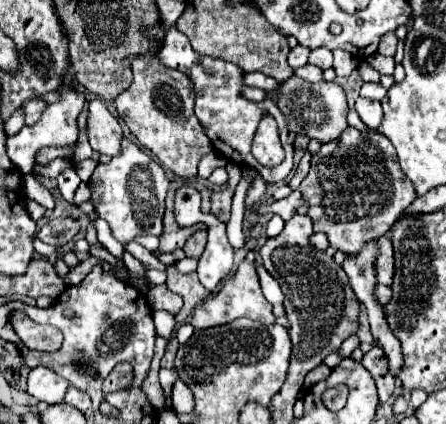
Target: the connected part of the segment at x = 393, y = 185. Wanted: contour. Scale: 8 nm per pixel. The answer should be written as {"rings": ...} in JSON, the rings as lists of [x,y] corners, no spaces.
{"rings":[[[351,126],[345,128],[345,134],[341,134],[341,138],[325,142],[321,146],[321,150],[313,156],[311,170],[301,182],[299,190],[309,202],[307,216],[311,216],[315,232],[325,232],[329,236],[329,242],[345,254],[357,254],[365,240],[389,232],[393,222],[401,216],[401,210],[405,210],[417,198],[413,182],[399,168],[397,152],[389,138],[385,138],[377,130],[361,132]]]}

